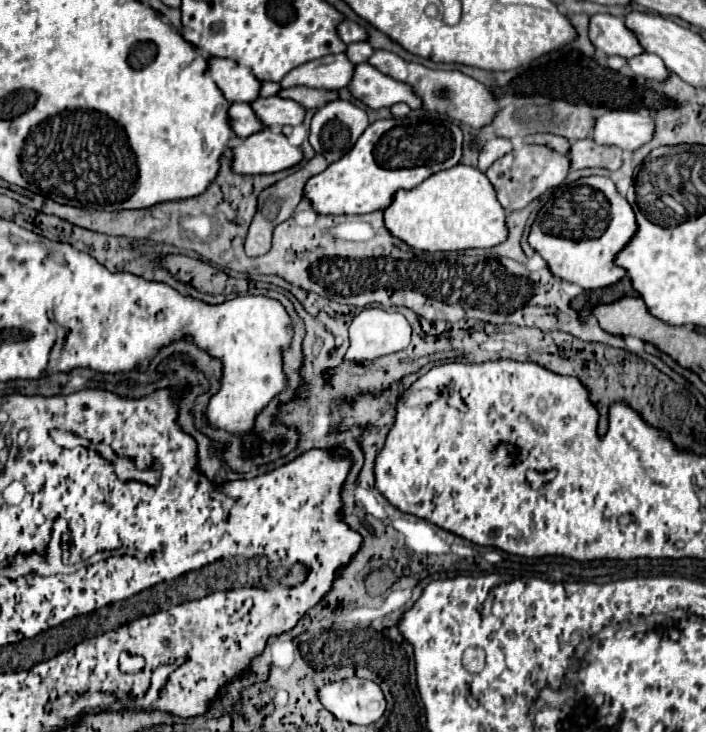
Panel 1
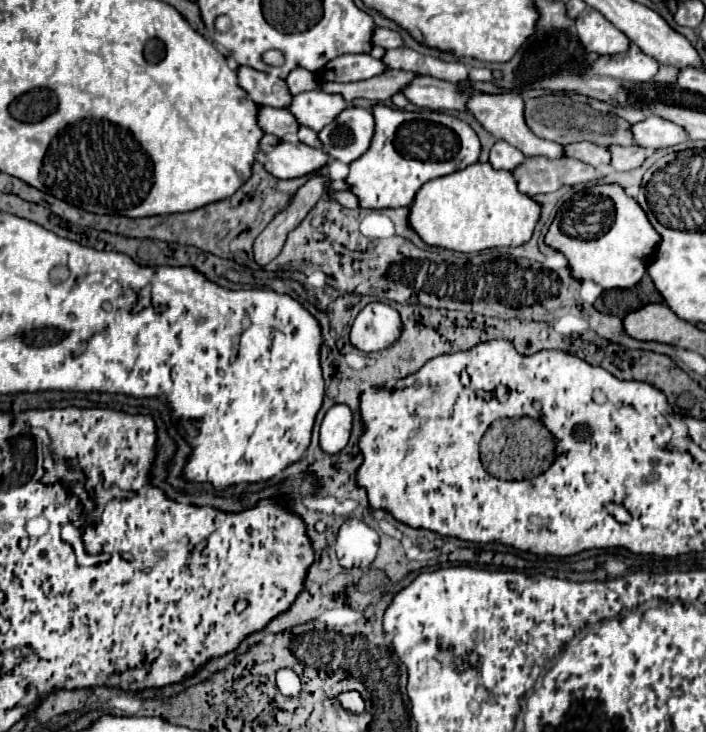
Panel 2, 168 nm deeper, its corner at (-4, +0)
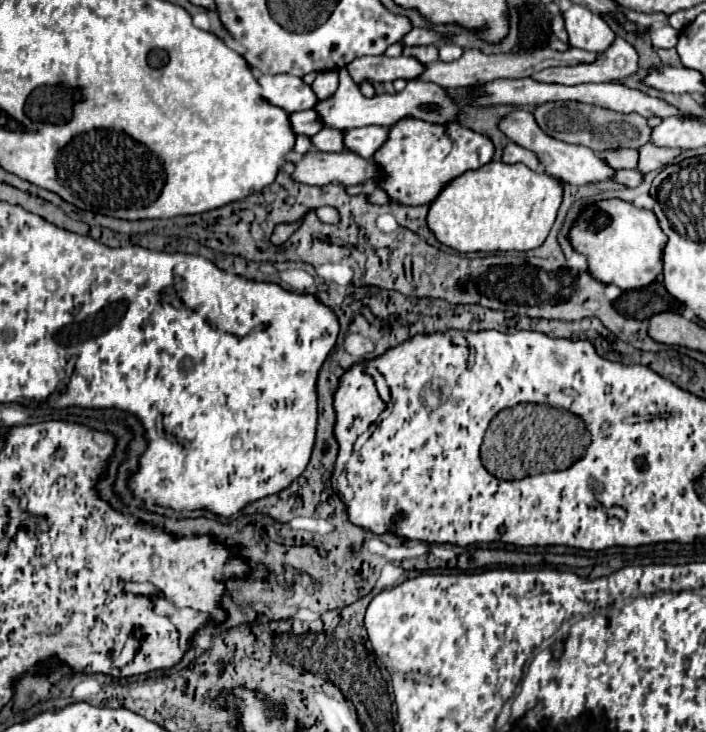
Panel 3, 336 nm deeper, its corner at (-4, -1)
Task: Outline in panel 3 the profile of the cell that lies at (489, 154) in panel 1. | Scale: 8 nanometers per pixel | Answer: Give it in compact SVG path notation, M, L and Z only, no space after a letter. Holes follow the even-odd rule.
M508 143L506 149L504 149L504 155L502 155L502 161L504 163L524 163L526 167L530 169L536 169L540 165L538 157L530 151L530 149L524 149L522 145L518 143Z

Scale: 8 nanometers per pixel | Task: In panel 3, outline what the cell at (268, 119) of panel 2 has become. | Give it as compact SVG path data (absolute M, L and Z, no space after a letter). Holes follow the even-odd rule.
M314 109L292 113L290 115L290 123L292 123L294 133L300 133L300 135L316 135L324 127Z

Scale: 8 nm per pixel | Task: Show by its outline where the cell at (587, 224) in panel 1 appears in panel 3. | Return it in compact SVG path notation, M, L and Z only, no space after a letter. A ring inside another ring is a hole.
M620 199L598 201L584 209L574 229L570 231L572 245L586 255L594 279L622 289L640 289L650 285L662 273L662 251L668 237L662 233L658 219L648 209L638 209Z

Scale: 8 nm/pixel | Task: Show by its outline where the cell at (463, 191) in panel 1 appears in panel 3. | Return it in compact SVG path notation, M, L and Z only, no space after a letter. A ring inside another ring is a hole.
M492 161L476 171L464 173L462 177L454 179L450 185L446 185L442 189L442 193L430 205L428 227L438 237L440 243L444 243L460 253L530 251L530 249L540 247L546 241L546 237L556 221L556 213L562 205L562 195L564 195L564 183L560 179L554 179L548 173L536 173L522 163L510 165L504 161Z

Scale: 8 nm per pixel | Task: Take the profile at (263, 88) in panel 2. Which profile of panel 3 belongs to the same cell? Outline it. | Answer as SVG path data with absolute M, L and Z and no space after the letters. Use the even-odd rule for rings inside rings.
M262 75L258 79L258 83L262 85L262 97L268 103L286 109L288 113L314 109L314 105L318 103L316 93L312 91L310 85L304 83L302 77L294 77L294 75Z

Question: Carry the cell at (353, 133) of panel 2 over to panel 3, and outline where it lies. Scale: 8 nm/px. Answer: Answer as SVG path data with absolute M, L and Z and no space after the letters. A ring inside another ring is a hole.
M376 125L344 131L346 147L366 159L370 159L386 143L386 137L388 137L388 129L382 129Z

